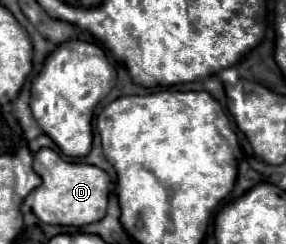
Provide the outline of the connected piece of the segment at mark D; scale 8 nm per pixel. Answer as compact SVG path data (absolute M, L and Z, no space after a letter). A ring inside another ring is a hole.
M40 148L36 152L34 172L42 178L42 184L32 192L30 208L42 222L58 226L86 226L104 218L110 184L110 178L104 170L90 164L66 162L58 152Z

